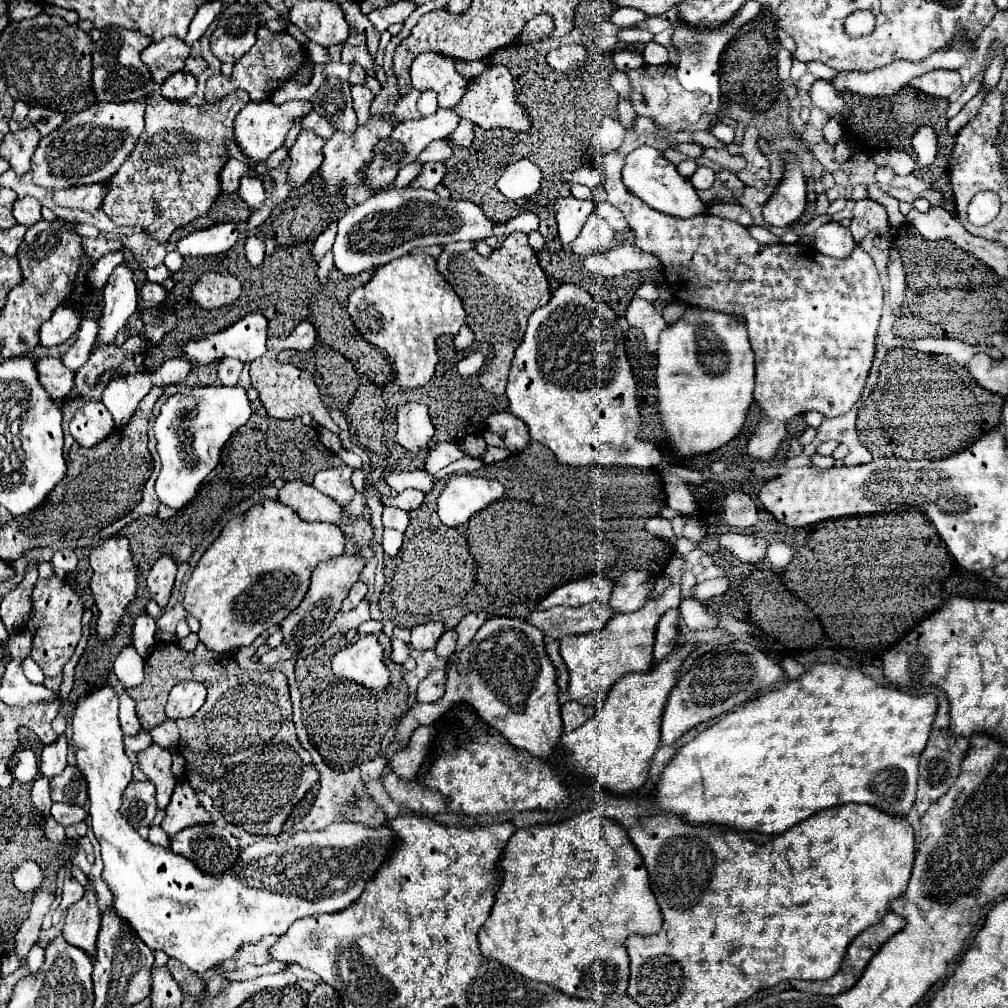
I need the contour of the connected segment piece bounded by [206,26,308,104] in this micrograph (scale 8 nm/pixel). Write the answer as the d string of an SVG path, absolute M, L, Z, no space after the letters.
M260 26L256 36L258 36L258 40L250 48L250 52L246 52L234 64L232 76L226 76L220 72L220 74L214 74L208 78L208 82L206 82L206 102L208 104L216 104L218 100L222 100L224 96L228 96L236 90L246 90L252 100L262 102L274 90L278 90L284 82L288 82L298 72L298 68L308 60L308 52L304 54L304 46L288 32L270 32L266 26Z

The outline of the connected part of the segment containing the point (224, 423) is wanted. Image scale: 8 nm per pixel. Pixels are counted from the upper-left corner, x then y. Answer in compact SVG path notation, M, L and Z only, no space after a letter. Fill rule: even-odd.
M176 384L180 388L178 392L170 394L166 402L160 406L160 414L154 418L152 430L156 436L156 450L162 462L160 476L156 480L156 494L162 504L166 504L172 510L182 510L186 504L190 504L202 484L202 480L218 466L220 462L220 452L226 440L234 430L244 426L252 414L250 410L250 400L248 392L242 386L186 386L186 384Z

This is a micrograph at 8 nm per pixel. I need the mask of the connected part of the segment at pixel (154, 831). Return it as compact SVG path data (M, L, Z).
M150 826L150 834L148 834L148 840L152 844L160 844L160 846L170 846L170 840L166 838L166 832L160 830L160 826Z

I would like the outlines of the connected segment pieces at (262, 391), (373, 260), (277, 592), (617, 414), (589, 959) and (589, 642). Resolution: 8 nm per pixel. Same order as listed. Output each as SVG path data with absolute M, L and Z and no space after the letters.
M302 322L286 338L268 338L268 352L260 360L254 360L250 366L252 388L256 388L256 392L260 394L260 400L272 418L292 420L302 414L312 414L320 426L330 430L328 406L322 402L312 372L302 370L302 366L314 366L314 360L310 358L312 346L314 346L314 326Z
M388 188L372 194L362 204L348 208L338 220L334 242L334 266L346 276L356 276L364 270L384 266L386 262L412 252L416 246L448 244L458 240L486 240L488 237L510 235L516 230L528 234L538 231L539 219L532 213L522 213L504 224L492 224L474 202L442 200L432 190L424 188Z
M260 500L246 514L232 518L220 536L206 548L196 570L188 580L184 608L200 622L198 638L214 652L230 652L232 648L248 646L268 628L284 620L306 596L312 572L320 562L340 558L344 552L344 534L338 526L326 522L306 522L290 506L276 500Z
M564 282L558 284L558 288L552 292L550 302L546 306L542 306L542 308L536 308L532 312L532 316L528 318L528 330L524 334L522 344L518 346L518 350L514 354L514 362L512 362L512 370L510 370L510 378L508 378L508 386L506 386L506 394L508 394L508 400L510 400L508 410L514 412L518 418L522 418L528 424L530 436L536 442L548 446L554 452L556 460L562 462L562 464L566 464L566 466L574 466L574 468L580 468L580 466L624 466L624 468L636 466L636 468L656 468L660 464L660 460L662 460L662 454L656 448L656 444L650 442L642 434L642 418L640 418L640 412L638 412L636 390L638 390L638 386L636 386L630 362L626 358L626 350L624 350L622 328L618 326L618 318L612 312L612 308L606 302L596 300L594 296L590 296L586 290L582 290L576 284L564 284Z
M588 810L582 812L578 816L574 816L568 822L560 822L560 824L550 824L550 826L534 826L534 828L526 828L526 830L518 830L514 832L514 836L508 840L504 854L502 854L504 862L498 862L498 872L502 874L502 882L496 890L496 902L492 906L492 912L488 916L488 920L484 922L484 926L478 930L478 942L480 942L480 952L484 958L488 960L498 960L502 966L510 966L514 972L522 974L524 978L530 978L534 982L544 982L550 984L552 988L560 990L562 994L568 994L572 998L580 998L580 1000L592 1000L592 1002L612 1002L612 1000L620 1000L626 994L626 986L628 986L628 954L624 948L624 940L630 934L638 934L638 936L654 936L660 932L662 928L662 912L658 910L656 898L650 890L650 882L648 882L648 872L646 866L642 862L642 856L638 854L636 846L630 842L628 832L622 828L620 822L606 818L600 812Z
M674 556L667 563L664 572L670 576L672 586L666 588L658 598L648 600L644 608L636 612L616 612L610 622L590 634L566 637L560 642L560 654L570 670L570 698L584 704L584 706L600 706L622 676L630 672L646 672L652 668L652 646L656 636L656 626L662 614L670 608L678 608L680 604L680 580L682 576L682 558Z

